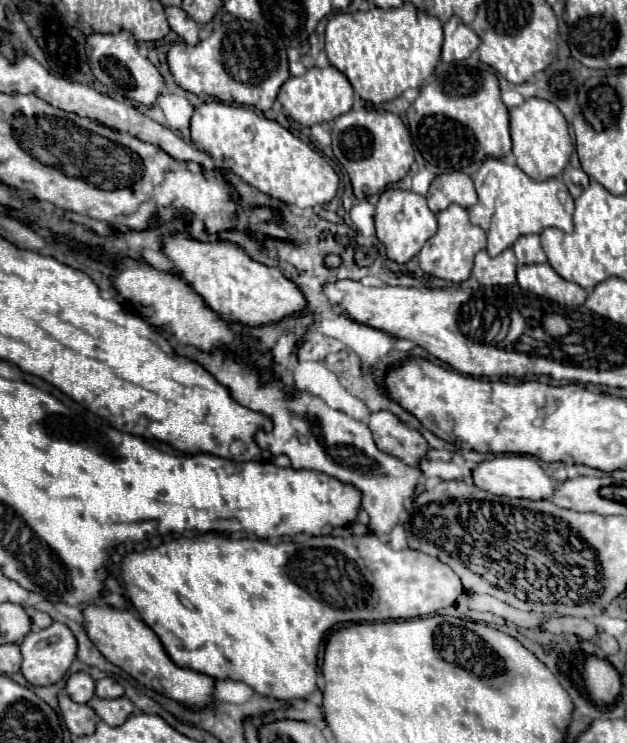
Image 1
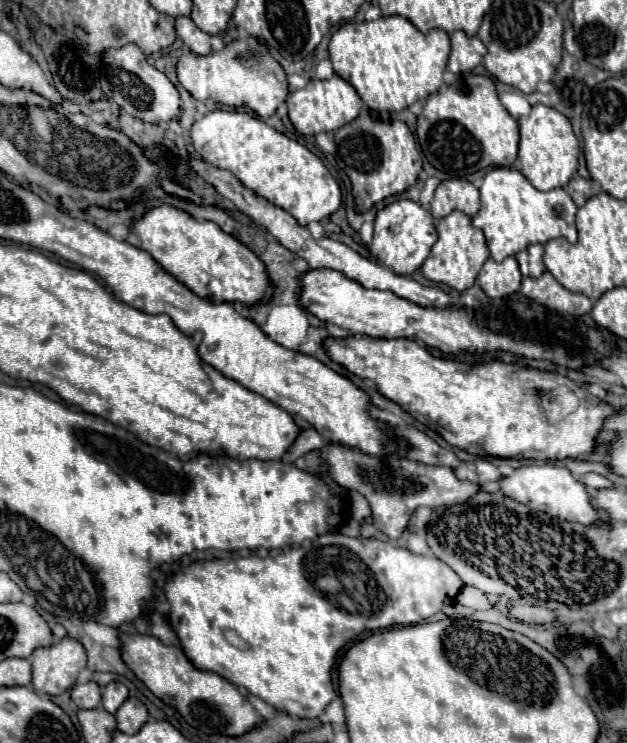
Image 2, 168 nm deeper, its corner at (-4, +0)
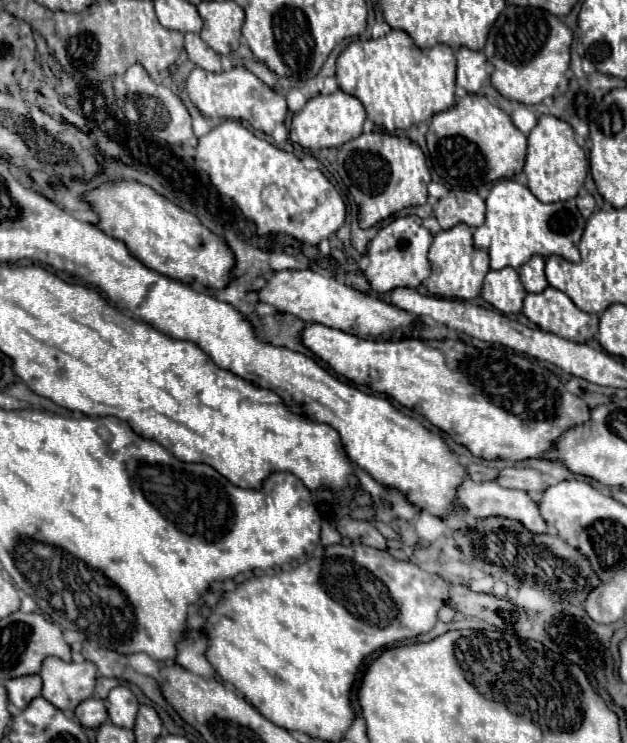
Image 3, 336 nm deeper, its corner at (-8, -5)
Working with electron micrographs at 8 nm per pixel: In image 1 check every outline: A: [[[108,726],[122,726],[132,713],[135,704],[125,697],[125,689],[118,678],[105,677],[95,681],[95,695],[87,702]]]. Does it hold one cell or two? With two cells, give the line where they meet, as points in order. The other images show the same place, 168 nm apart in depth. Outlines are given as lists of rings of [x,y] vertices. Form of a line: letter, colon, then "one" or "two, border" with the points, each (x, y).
A: two, border (94, 695), (104, 699), (124, 696)

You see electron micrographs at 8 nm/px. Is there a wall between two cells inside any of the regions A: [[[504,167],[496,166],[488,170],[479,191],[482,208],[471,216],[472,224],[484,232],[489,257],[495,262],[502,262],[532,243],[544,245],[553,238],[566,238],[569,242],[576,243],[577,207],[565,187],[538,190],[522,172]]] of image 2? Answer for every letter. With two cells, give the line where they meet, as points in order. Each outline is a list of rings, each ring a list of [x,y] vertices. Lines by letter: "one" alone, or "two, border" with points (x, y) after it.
A: one

